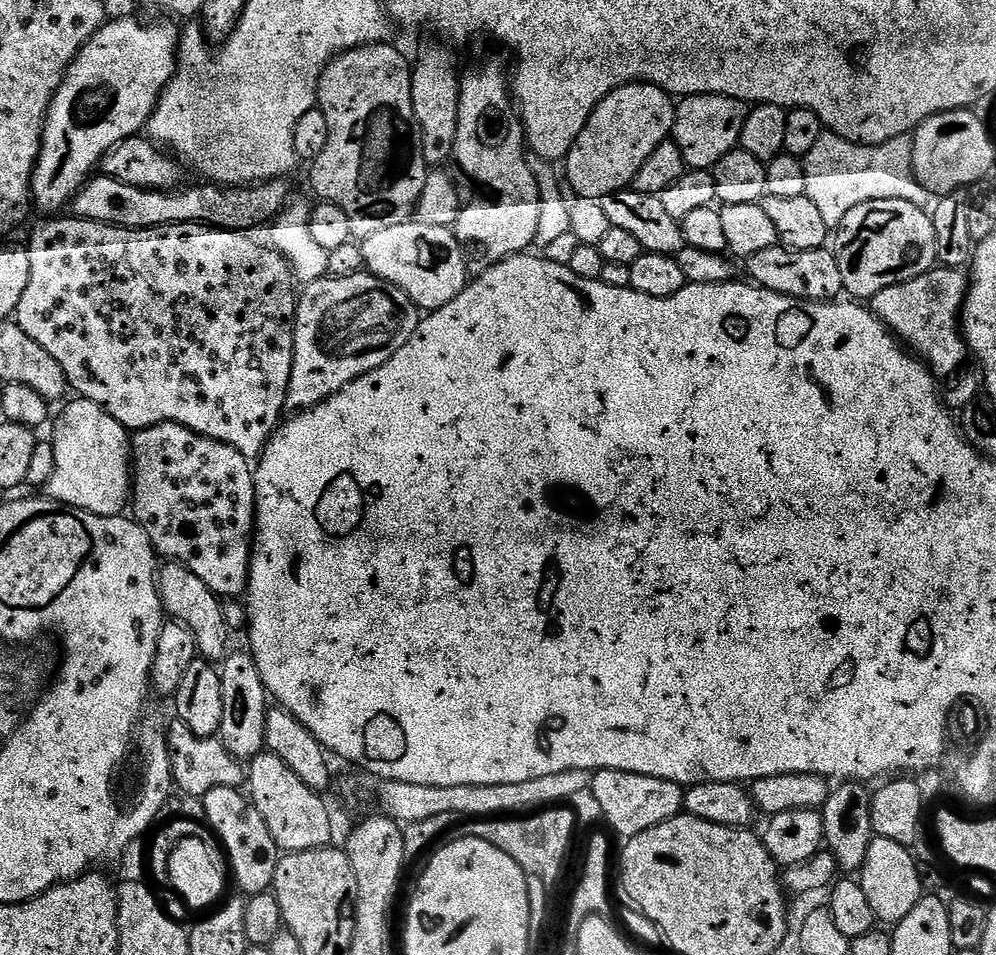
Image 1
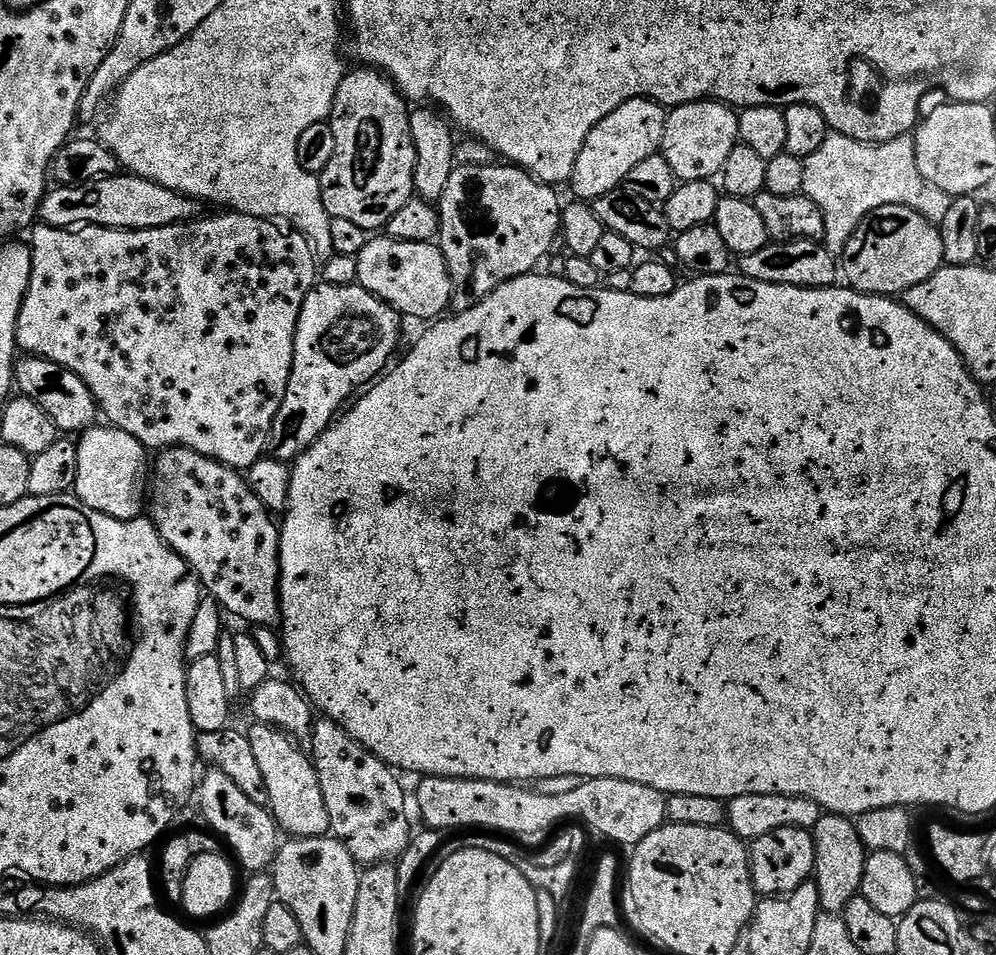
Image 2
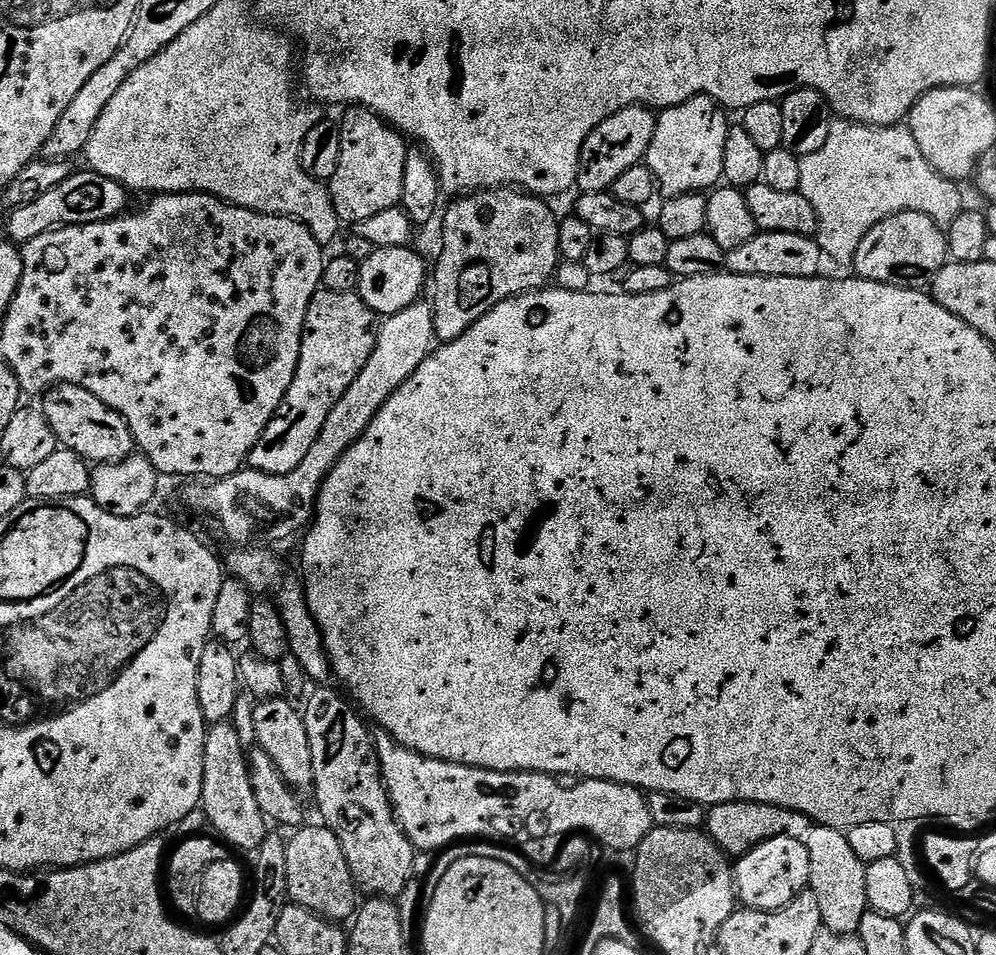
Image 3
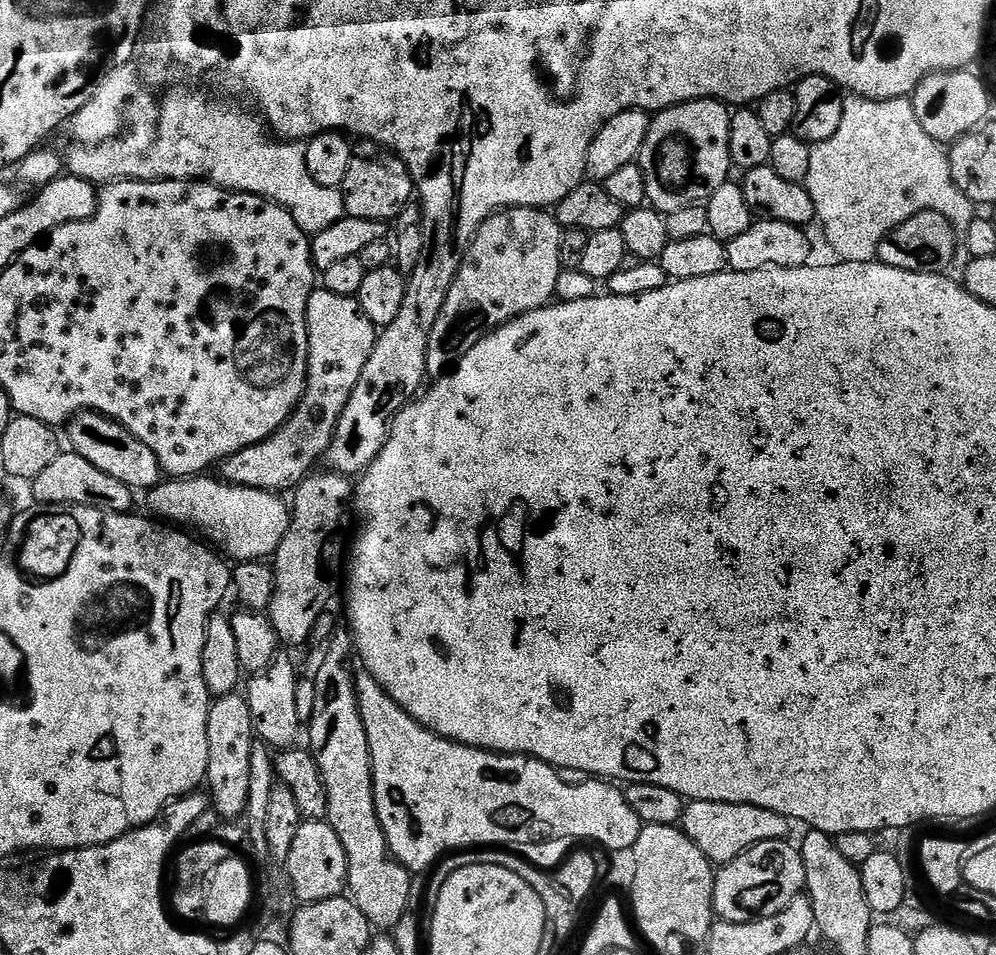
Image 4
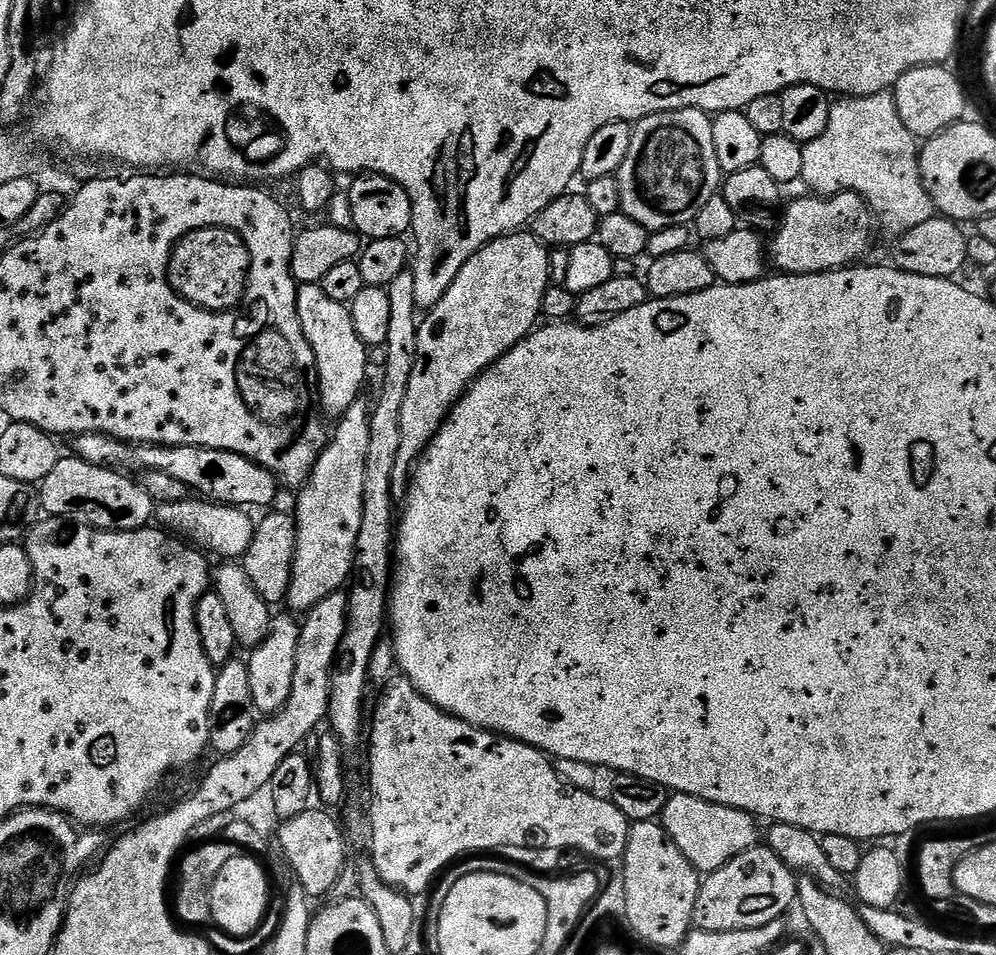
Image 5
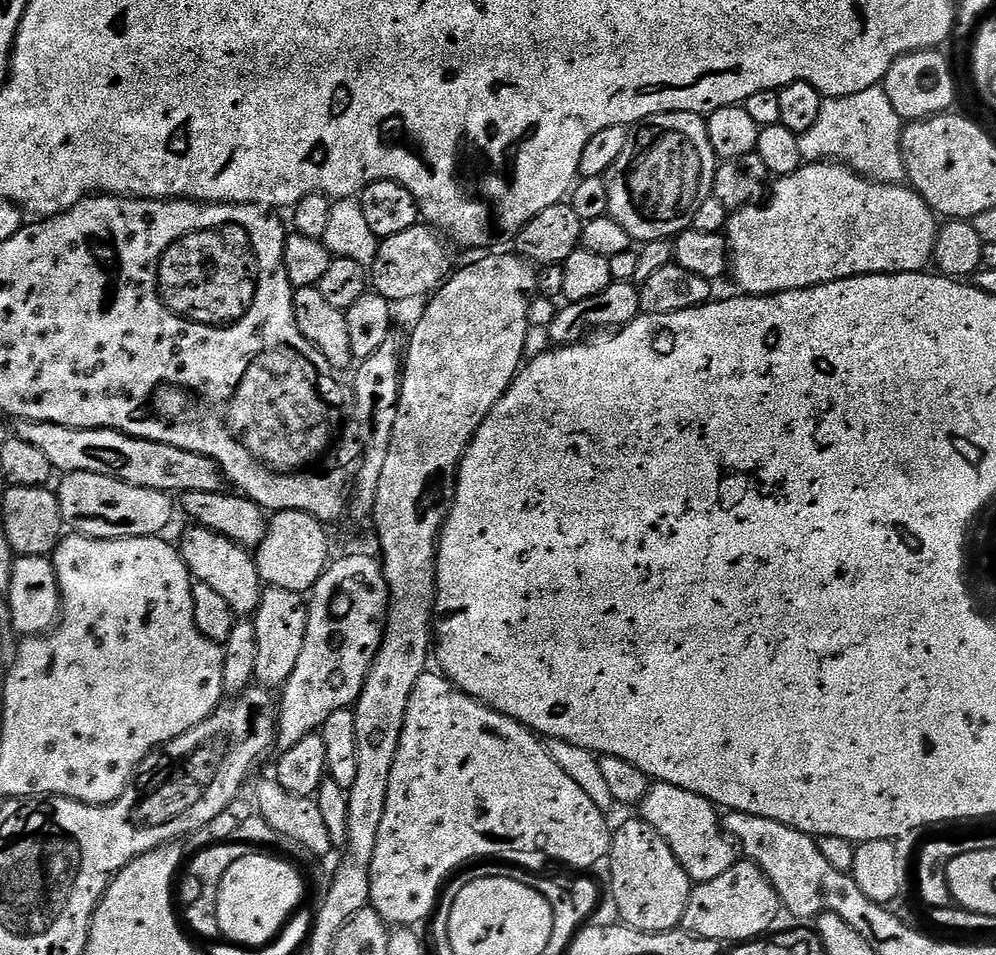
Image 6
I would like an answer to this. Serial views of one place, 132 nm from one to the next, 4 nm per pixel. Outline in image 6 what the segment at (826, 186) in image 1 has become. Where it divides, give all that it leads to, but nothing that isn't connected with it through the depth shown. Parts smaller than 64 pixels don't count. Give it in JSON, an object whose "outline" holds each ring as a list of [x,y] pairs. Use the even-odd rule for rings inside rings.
{"outline":[[[883,86],[870,90],[862,90],[862,94],[849,96],[833,96],[825,99],[822,114],[818,114],[818,122],[810,126],[810,130],[802,133],[798,142],[798,150],[802,150],[804,162],[832,162],[847,164],[854,171],[865,176],[867,180],[877,180],[880,184],[898,184],[905,179],[902,162],[902,134],[904,124],[898,110],[890,106],[890,98]]]}

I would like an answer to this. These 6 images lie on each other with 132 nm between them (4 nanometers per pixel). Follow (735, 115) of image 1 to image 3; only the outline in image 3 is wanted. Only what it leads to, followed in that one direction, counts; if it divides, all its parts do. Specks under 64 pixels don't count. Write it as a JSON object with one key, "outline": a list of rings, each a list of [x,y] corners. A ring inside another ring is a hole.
{"outline":[[[695,96],[684,104],[663,109],[659,113],[660,121],[652,132],[652,141],[649,139],[646,144],[646,166],[656,176],[661,197],[685,196],[688,192],[704,194],[715,189],[724,180],[724,155],[730,127],[730,121],[724,115],[725,109],[709,96]]]}

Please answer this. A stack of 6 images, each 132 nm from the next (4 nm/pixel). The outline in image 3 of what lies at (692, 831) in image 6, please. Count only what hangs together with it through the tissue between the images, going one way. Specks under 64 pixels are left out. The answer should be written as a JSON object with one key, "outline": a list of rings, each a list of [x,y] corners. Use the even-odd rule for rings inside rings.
{"outline":[[[722,802],[711,805],[706,812],[706,835],[715,842],[729,858],[744,856],[754,846],[770,838],[794,838],[803,840],[813,828],[813,822],[806,814],[786,810],[782,806],[766,806],[762,802]]]}

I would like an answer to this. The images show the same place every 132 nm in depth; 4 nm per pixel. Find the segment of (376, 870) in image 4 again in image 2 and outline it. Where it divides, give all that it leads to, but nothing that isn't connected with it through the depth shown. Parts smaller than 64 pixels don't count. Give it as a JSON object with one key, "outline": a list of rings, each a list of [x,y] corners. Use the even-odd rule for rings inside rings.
{"outline":[[[317,719],[312,726],[310,743],[312,765],[316,767],[326,802],[331,835],[346,846],[357,865],[395,861],[404,853],[410,839],[408,804],[404,801],[401,777],[333,720]]]}

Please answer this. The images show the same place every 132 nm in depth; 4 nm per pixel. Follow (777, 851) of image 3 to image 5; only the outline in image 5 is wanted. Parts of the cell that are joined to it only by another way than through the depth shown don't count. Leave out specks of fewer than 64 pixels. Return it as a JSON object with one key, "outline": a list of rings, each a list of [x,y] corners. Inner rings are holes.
{"outline":[[[757,846],[738,854],[726,866],[707,873],[703,877],[698,894],[698,902],[694,910],[695,927],[702,930],[734,930],[735,928],[753,928],[754,926],[766,926],[766,922],[774,922],[781,919],[788,907],[797,903],[796,885],[798,883],[797,873],[778,858],[772,849],[767,846]]]}

